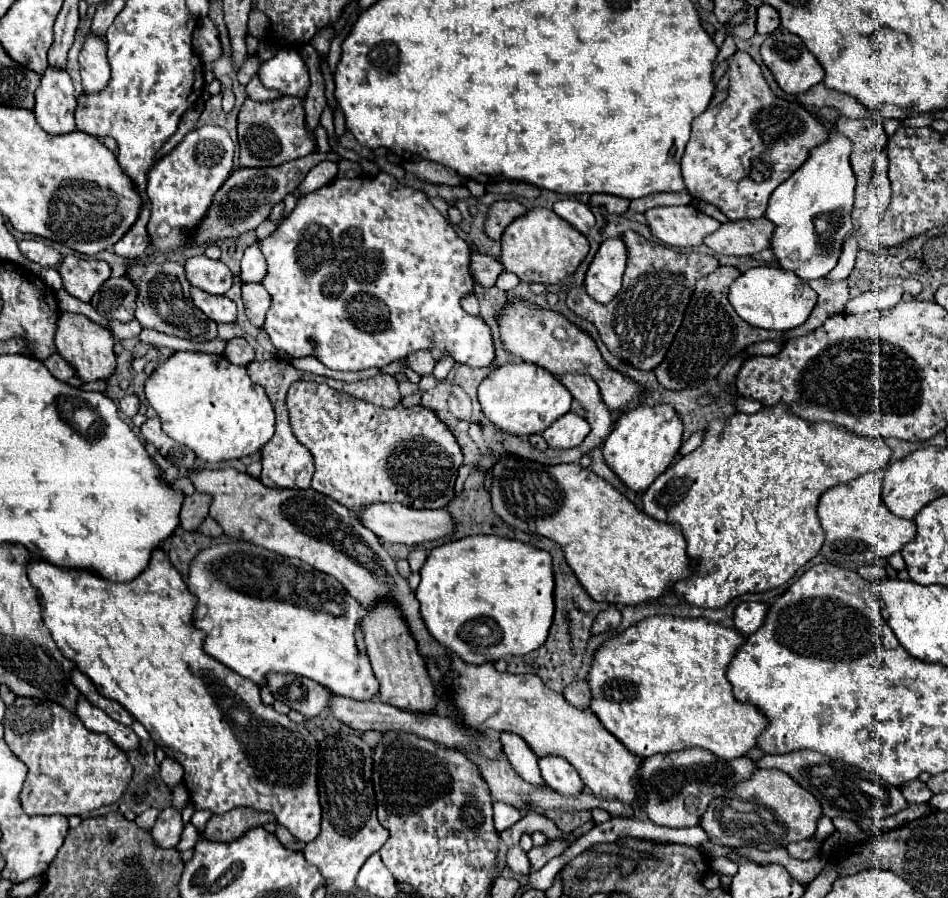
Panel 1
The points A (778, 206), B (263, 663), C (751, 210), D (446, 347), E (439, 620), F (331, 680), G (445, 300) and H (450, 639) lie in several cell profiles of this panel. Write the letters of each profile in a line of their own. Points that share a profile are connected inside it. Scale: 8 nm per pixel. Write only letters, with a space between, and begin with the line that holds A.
A
B F
C
D G
E H

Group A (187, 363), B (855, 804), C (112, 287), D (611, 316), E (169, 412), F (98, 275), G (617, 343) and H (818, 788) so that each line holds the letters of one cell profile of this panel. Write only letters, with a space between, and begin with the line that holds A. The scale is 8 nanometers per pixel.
A E
B H
C
D G
F

